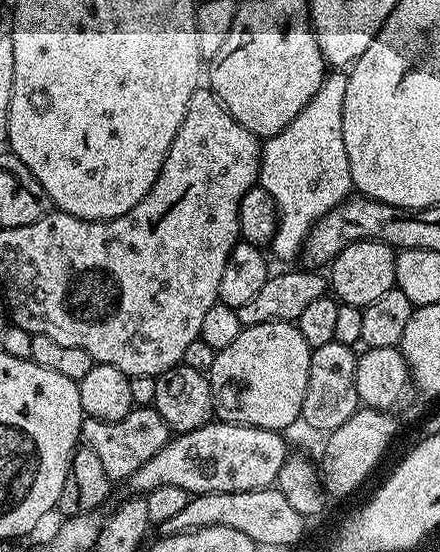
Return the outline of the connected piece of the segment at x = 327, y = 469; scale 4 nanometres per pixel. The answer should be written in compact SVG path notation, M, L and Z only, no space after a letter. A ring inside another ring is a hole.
M361 407L351 415L351 419L347 419L347 423L324 438L325 450L321 453L321 461L319 460L319 472L321 484L330 498L345 497L348 493L355 492L372 475L389 440L397 433L393 416L389 411Z

